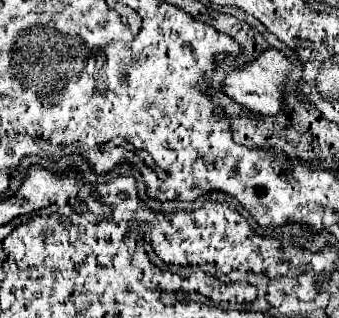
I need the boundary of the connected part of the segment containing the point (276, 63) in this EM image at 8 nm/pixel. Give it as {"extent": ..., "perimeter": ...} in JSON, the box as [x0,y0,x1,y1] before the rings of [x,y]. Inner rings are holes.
{"extent":[221,47,293,115],"perimeter":[[[267,47],[257,59],[253,59],[245,67],[229,71],[221,87],[223,87],[223,93],[231,97],[235,103],[261,115],[277,115],[283,109],[283,81],[291,71],[291,67],[293,67],[291,61],[281,51]]]}

